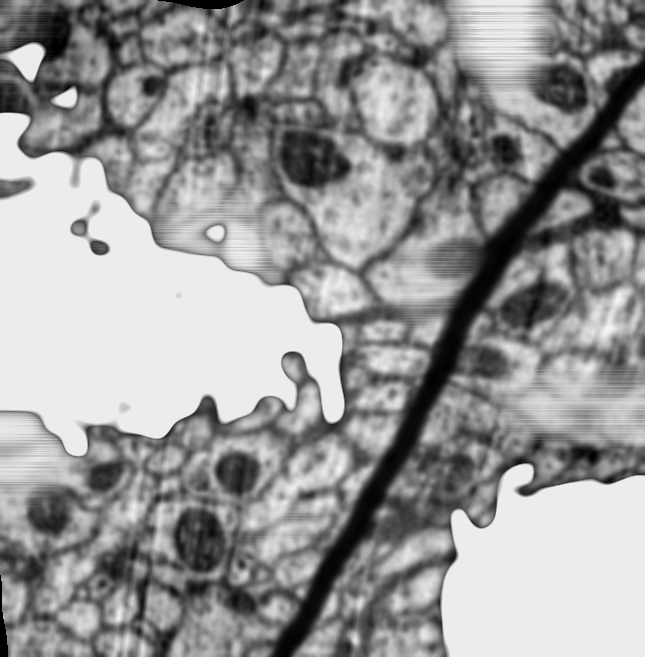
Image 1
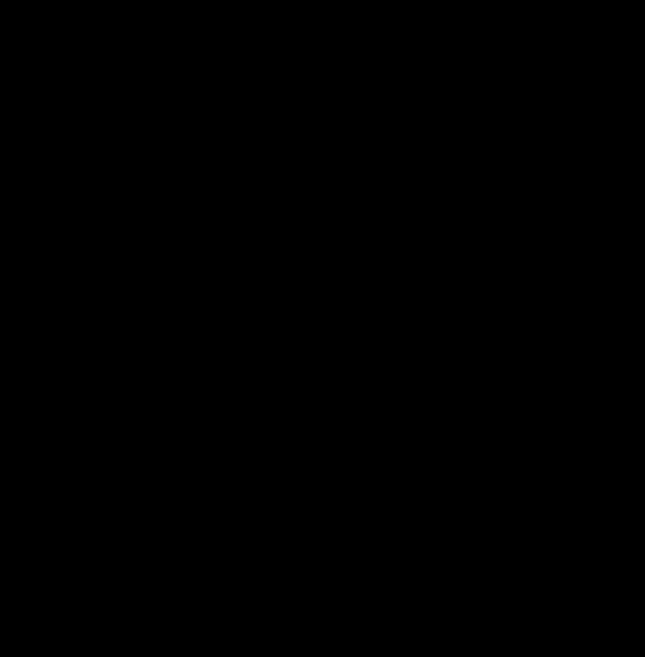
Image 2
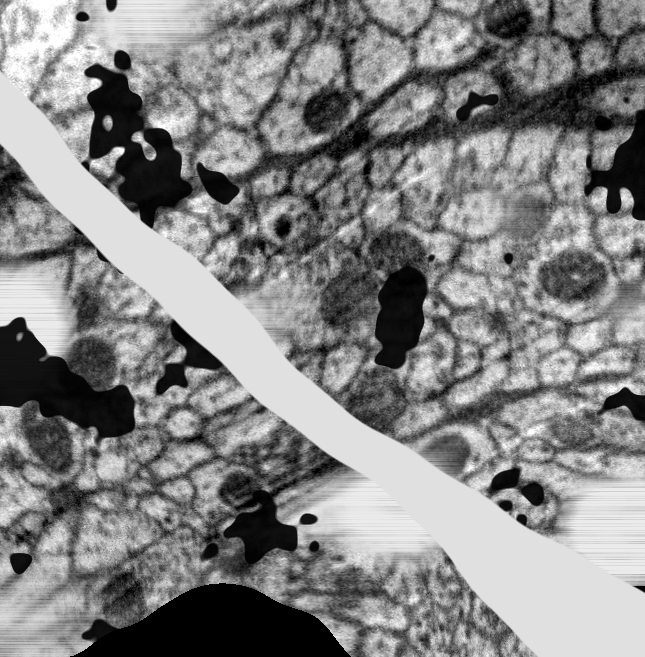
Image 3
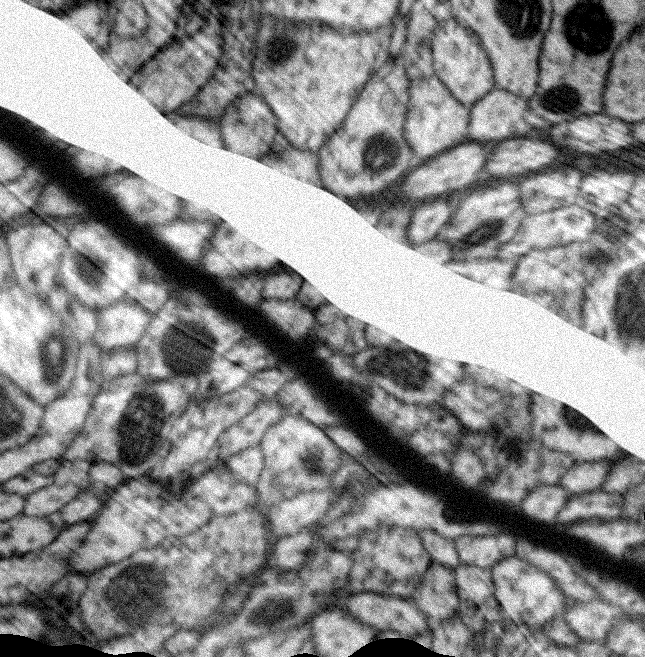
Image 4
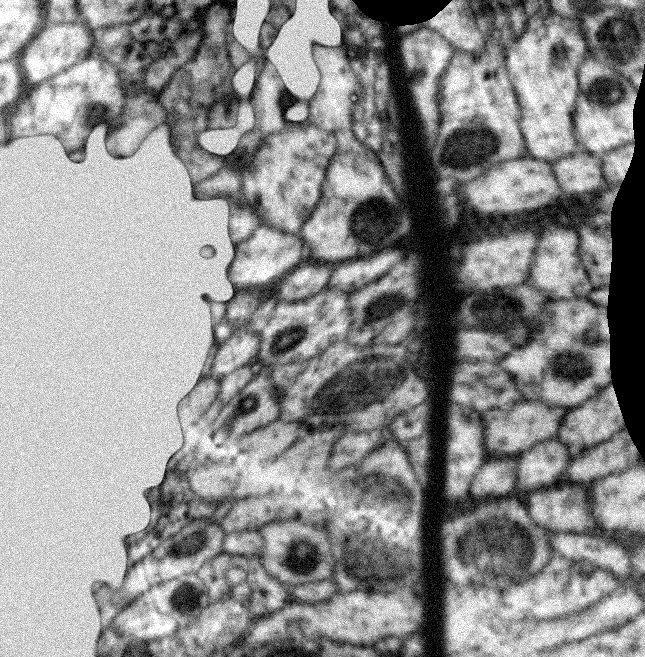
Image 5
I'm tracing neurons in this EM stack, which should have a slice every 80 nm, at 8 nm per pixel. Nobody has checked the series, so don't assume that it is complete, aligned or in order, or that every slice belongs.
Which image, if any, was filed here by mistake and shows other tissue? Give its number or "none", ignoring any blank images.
none

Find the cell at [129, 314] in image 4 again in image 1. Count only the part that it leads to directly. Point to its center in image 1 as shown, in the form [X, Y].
[168, 459]

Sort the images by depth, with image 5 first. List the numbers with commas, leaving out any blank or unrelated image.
5, 3, 4, 1

